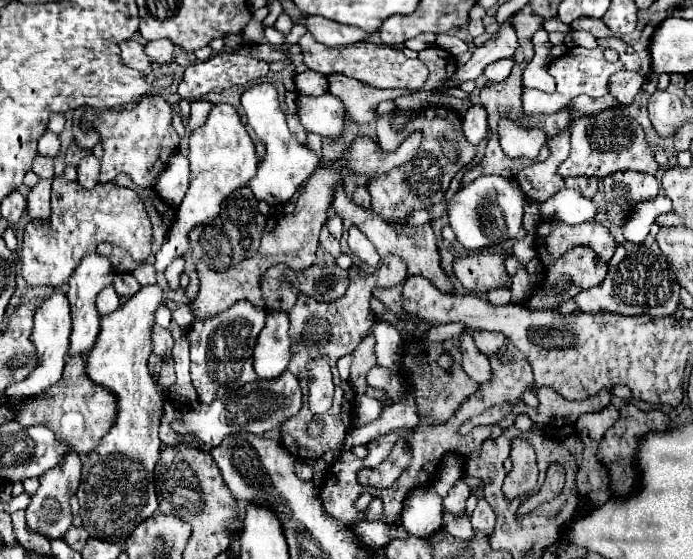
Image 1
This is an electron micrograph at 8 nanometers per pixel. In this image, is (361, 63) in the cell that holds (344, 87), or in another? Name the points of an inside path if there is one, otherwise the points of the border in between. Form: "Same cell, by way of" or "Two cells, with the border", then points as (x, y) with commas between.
Two cells, with the border (327, 76), (331, 73), (340, 73), (341, 75), (357, 79), (357, 81), (361, 81), (361, 83), (371, 87), (379, 89), (403, 88), (410, 92)

